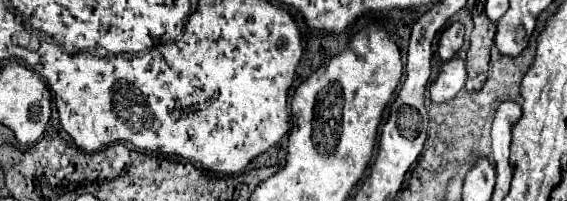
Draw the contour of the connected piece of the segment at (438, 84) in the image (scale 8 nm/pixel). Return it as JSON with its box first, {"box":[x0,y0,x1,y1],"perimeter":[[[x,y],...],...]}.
{"box":[428,56,466,102],"perimeter":[[[458,56],[444,62],[438,78],[430,84],[428,92],[434,102],[448,102],[466,84],[466,64]]]}

